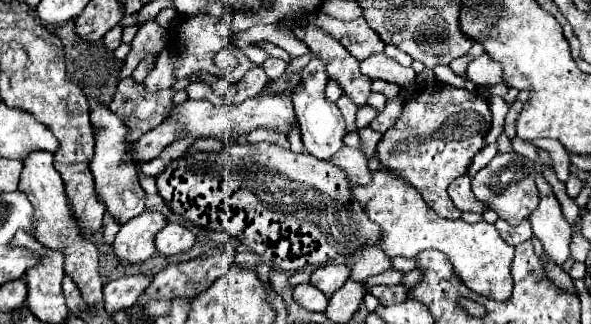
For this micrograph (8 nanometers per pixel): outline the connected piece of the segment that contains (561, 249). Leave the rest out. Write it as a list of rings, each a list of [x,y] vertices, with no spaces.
[[[536,181],[536,187],[540,191],[540,203],[536,211],[530,215],[532,231],[534,235],[542,241],[546,253],[562,265],[570,257],[570,239],[572,239],[572,229],[564,221],[564,215],[560,211],[560,203],[556,195],[552,195],[552,187],[544,181]]]

